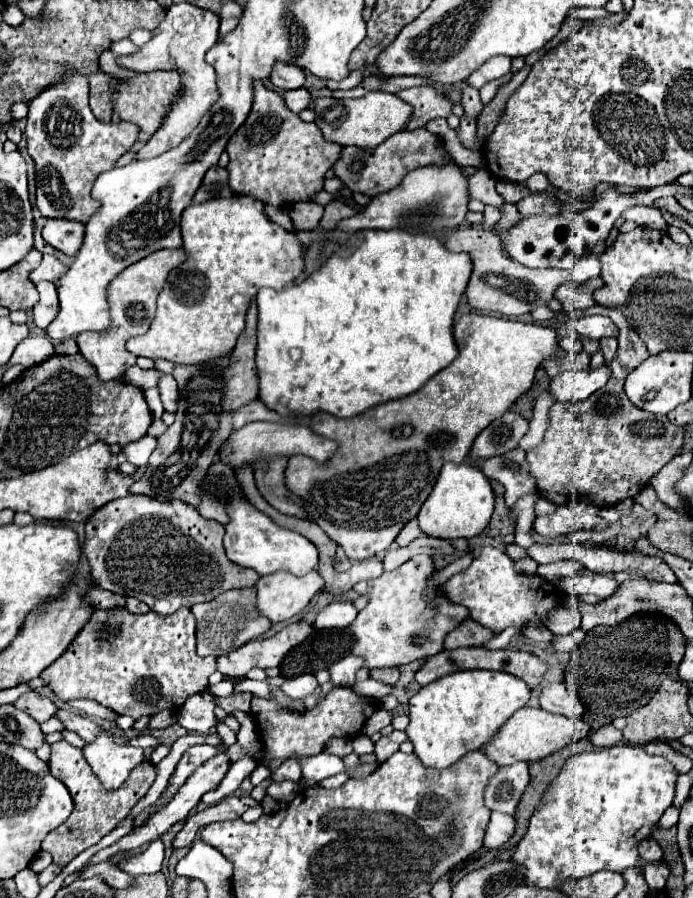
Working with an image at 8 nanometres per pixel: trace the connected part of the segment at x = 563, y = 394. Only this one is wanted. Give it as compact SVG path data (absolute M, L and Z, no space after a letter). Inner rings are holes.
M608 366L602 368L588 368L582 372L562 372L552 378L550 382L550 394L558 402L568 402L568 404L580 404L584 402L592 392L602 388L606 380L610 378Z

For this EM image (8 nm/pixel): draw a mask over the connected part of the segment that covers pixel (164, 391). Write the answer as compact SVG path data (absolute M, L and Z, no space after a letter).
M164 376L164 378L160 380L158 388L160 388L160 394L162 394L164 410L176 414L176 410L178 410L178 386L176 386L174 376Z

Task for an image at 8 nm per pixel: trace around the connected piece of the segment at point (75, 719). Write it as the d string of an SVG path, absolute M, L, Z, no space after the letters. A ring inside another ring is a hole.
M58 710L56 716L64 722L64 726L66 726L68 730L76 732L76 734L78 734L82 740L86 740L86 742L92 742L98 732L108 732L108 730L104 730L102 726L94 724L90 718L72 714L72 712L68 712L68 710Z

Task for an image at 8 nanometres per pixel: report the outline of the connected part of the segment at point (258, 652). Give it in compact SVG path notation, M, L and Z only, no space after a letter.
M280 630L272 638L266 640L252 640L238 650L220 656L216 660L218 672L230 678L244 678L250 668L270 668L278 666L282 658L290 652L290 648L298 646L302 640L302 630Z

